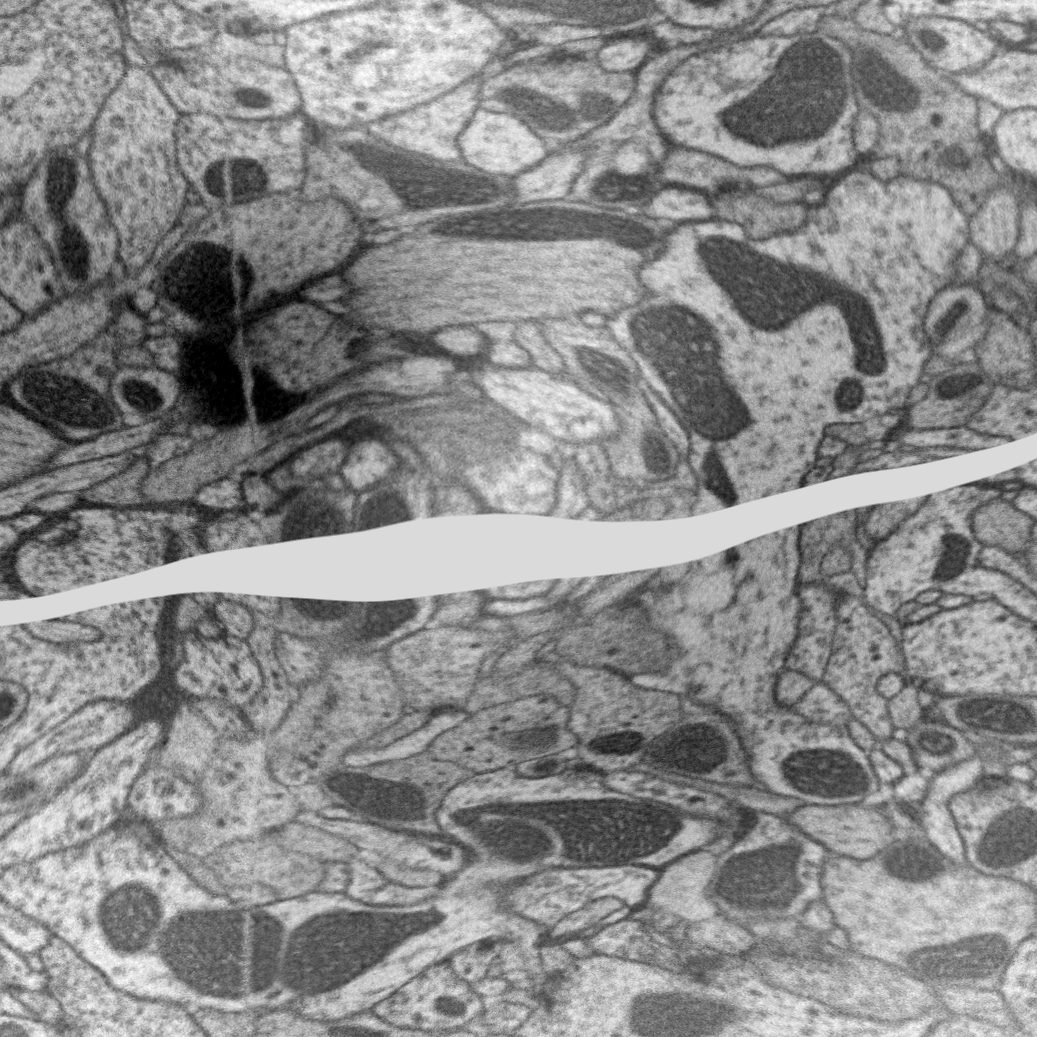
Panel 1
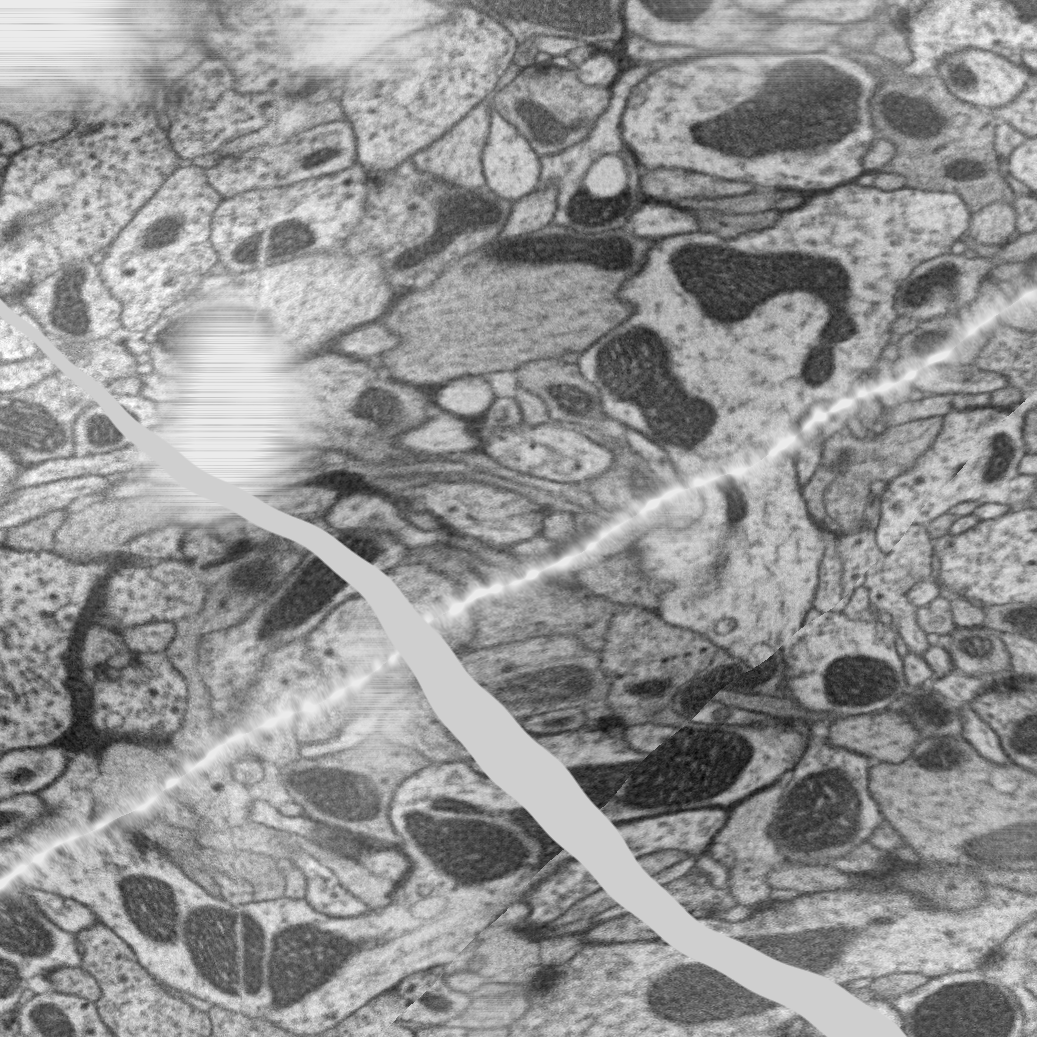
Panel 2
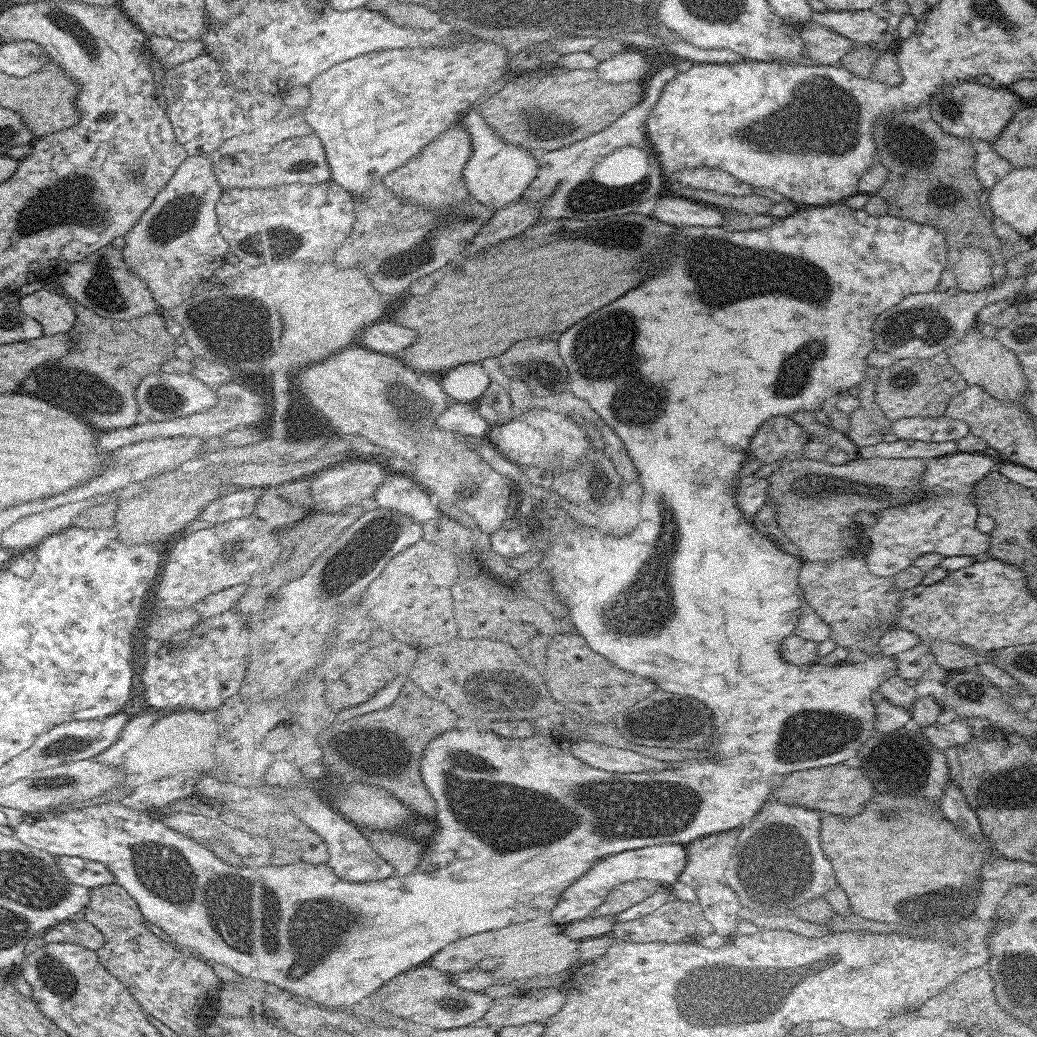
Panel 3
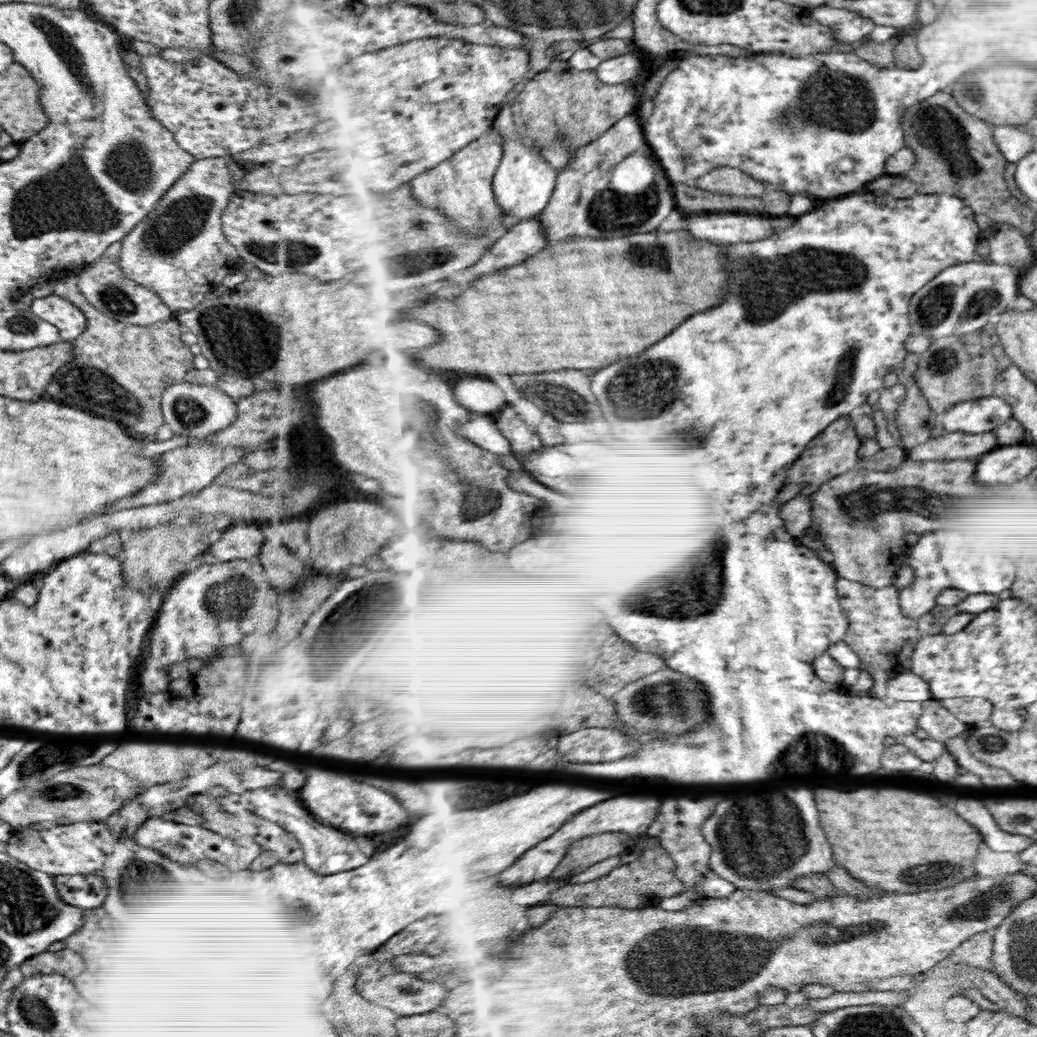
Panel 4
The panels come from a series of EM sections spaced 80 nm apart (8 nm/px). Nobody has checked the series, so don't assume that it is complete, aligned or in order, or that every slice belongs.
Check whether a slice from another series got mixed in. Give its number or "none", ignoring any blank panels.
none

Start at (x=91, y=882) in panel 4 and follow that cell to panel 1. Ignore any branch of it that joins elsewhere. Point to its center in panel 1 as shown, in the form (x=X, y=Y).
(x=19, y=933)

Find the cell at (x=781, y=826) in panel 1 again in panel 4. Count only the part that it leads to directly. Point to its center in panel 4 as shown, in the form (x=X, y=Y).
(x=772, y=832)

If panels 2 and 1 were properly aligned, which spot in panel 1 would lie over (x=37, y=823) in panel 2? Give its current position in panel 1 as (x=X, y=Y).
(x=75, y=796)

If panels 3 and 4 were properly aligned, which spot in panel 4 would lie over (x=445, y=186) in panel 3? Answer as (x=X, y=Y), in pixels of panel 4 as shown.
(x=477, y=184)

